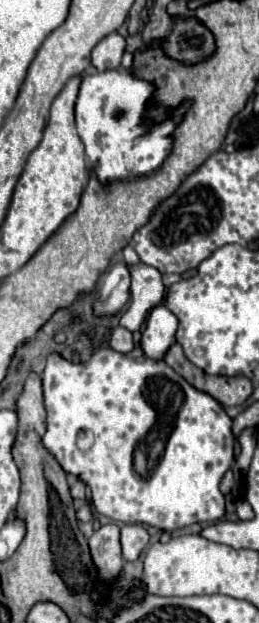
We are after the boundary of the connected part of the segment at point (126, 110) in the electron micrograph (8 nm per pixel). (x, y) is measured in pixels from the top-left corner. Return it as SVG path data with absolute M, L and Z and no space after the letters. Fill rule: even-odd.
M125 69L83 75L75 103L75 123L77 133L85 145L89 163L93 165L99 181L109 183L115 179L135 179L139 175L153 173L169 155L171 133L175 131L189 103L183 103L177 111L173 111L167 121L147 127L143 111L151 93L151 83L135 79Z

